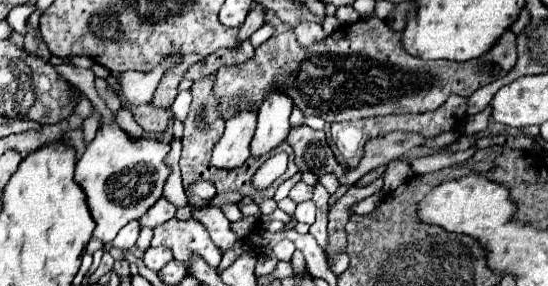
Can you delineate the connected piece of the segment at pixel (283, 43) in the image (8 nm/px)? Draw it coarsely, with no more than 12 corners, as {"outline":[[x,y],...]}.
{"outline":[[377,16],[303,48],[273,34],[221,66],[225,120],[277,78],[325,122],[425,112],[517,60],[515,34],[467,62],[411,58]]}

